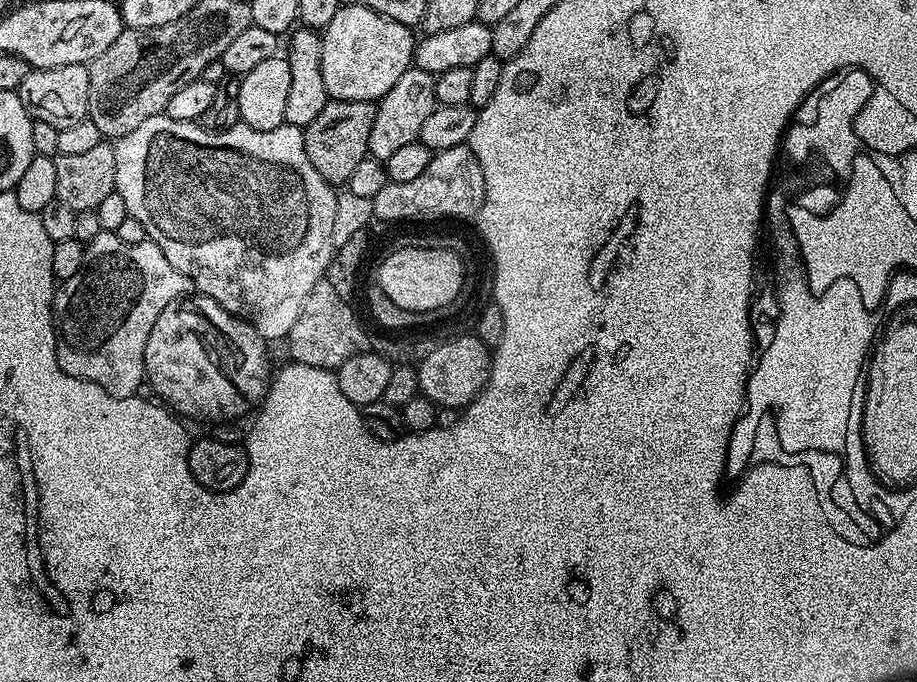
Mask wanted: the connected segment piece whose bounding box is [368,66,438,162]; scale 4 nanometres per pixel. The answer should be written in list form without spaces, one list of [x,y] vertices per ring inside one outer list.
[[[415,66],[408,68],[406,74],[402,74],[402,78],[398,78],[398,82],[394,82],[394,86],[390,86],[387,94],[376,104],[374,126],[370,126],[368,156],[385,162],[402,146],[419,141],[422,122],[430,118],[437,106],[433,73]]]

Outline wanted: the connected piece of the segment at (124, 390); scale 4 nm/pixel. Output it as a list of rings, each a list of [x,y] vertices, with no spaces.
[[[99,232],[86,244],[78,274],[63,281],[54,292],[52,318],[58,366],[74,378],[102,386],[108,396],[137,395],[146,380],[146,342],[158,314],[192,291],[190,278],[170,266],[166,254],[151,240],[126,245],[115,232]]]

